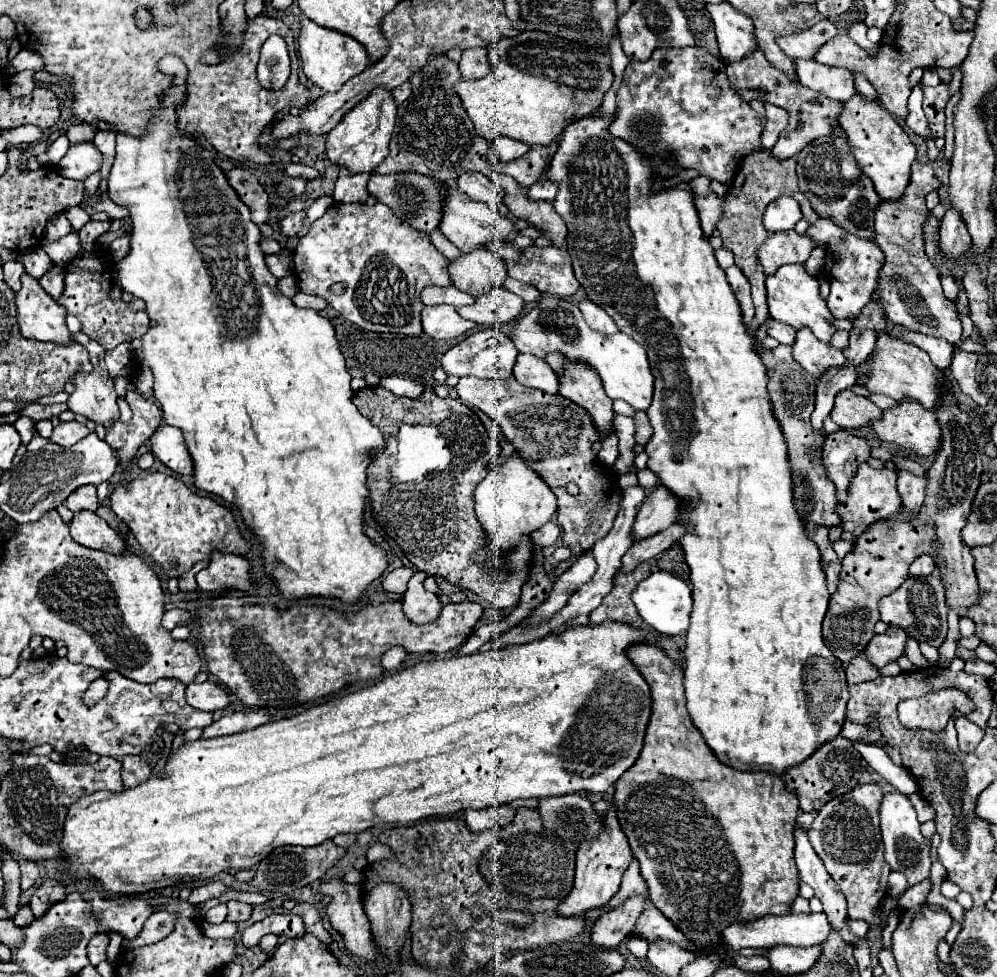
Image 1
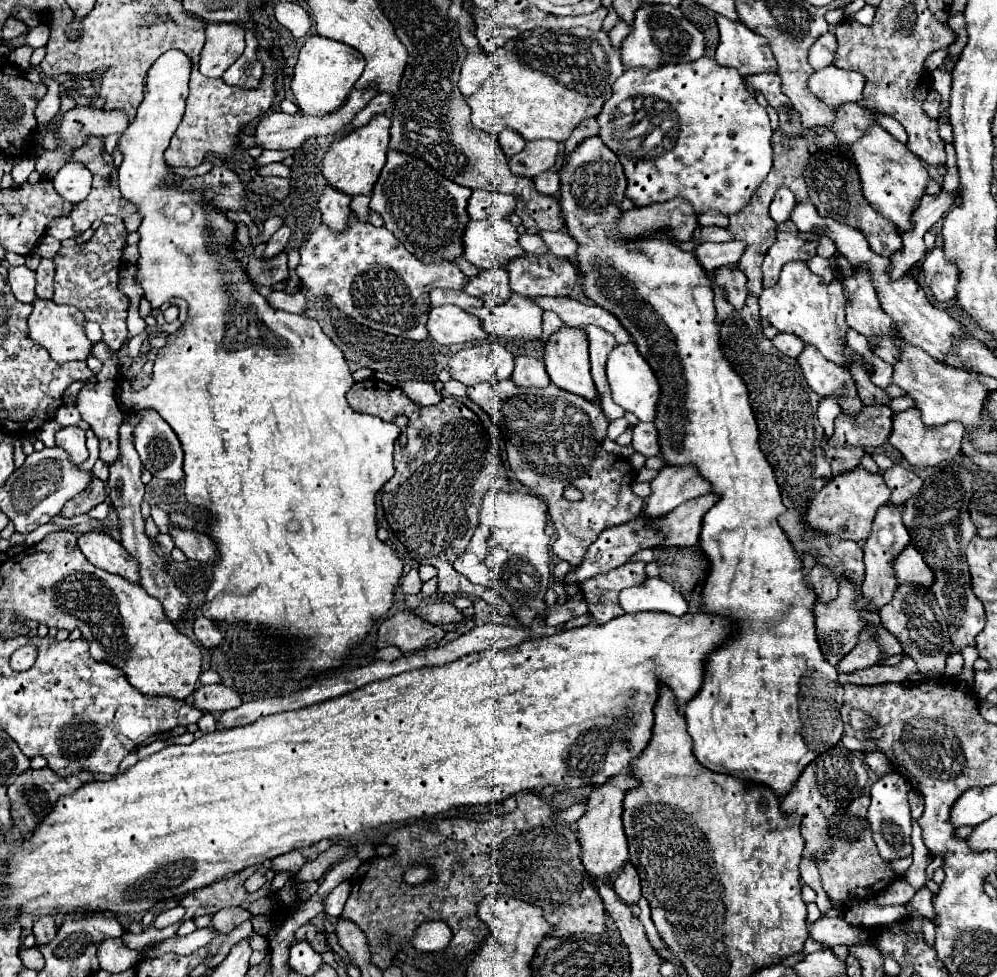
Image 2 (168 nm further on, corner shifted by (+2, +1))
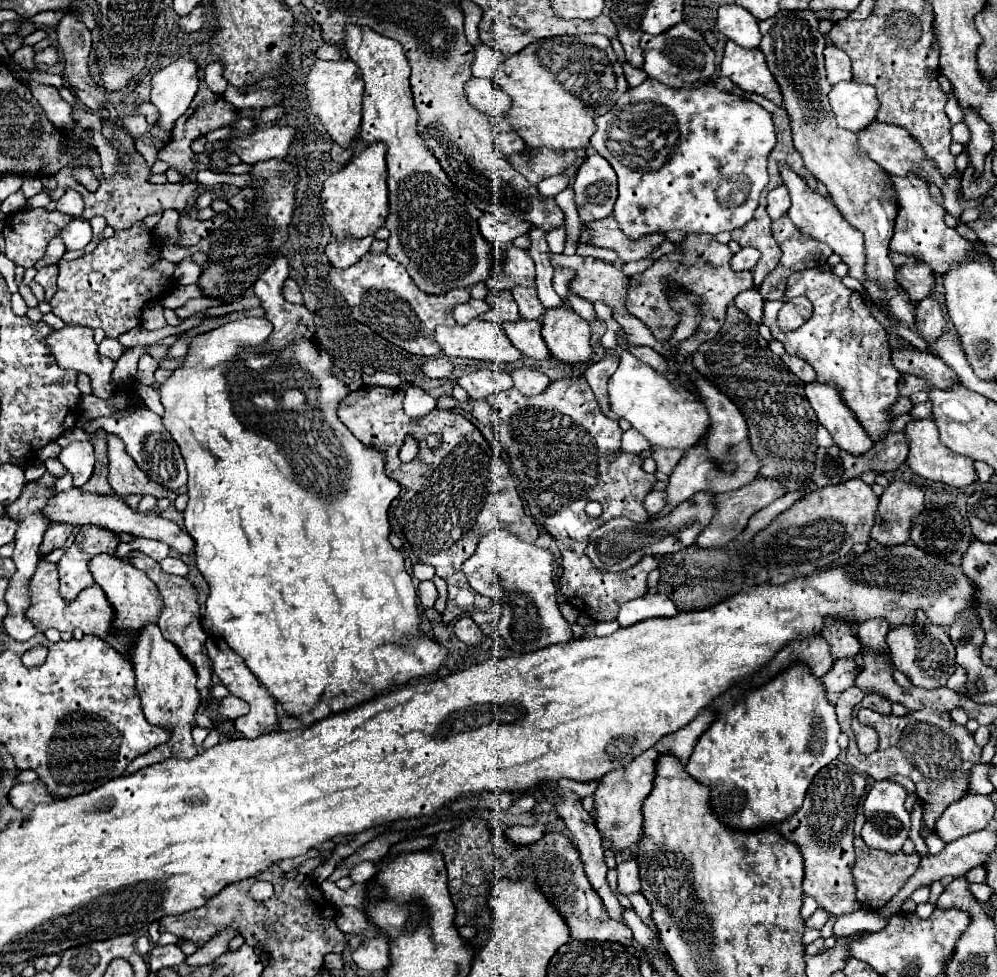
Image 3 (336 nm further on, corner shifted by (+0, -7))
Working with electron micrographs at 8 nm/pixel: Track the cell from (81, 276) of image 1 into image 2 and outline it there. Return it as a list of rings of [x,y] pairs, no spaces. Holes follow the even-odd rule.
[[[105,216],[101,226],[95,230],[91,240],[61,248],[59,256],[55,256],[55,304],[71,304],[79,308],[85,316],[85,320],[93,320],[103,330],[103,342],[111,350],[119,350],[129,332],[127,332],[127,310],[129,310],[129,298],[117,288],[119,282],[119,264],[121,264],[121,250],[125,246],[127,230],[123,226],[123,218],[119,216]]]

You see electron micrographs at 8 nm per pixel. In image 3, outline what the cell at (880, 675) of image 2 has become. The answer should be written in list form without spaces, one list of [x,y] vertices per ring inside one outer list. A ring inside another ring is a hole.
[[[867,694],[867,696],[863,698],[863,704],[865,704],[867,708],[873,708],[873,710],[877,710],[877,712],[891,714],[891,702],[889,702],[887,698],[879,696],[879,694]]]

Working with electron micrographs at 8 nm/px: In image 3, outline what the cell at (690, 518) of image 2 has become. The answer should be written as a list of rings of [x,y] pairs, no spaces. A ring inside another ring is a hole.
[[[757,478],[753,480],[749,486],[733,490],[733,492],[723,492],[721,496],[715,496],[717,502],[717,512],[711,520],[711,524],[701,532],[701,536],[697,538],[697,544],[701,548],[709,548],[709,546],[725,546],[731,540],[735,540],[737,534],[741,534],[747,526],[747,520],[759,512],[761,508],[769,506],[773,500],[785,496],[785,488],[781,488],[781,484],[777,484],[777,480],[765,480],[765,478]]]

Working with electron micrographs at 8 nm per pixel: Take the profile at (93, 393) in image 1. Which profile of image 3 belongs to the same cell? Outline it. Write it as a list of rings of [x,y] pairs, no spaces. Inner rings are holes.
[[[107,434],[109,442],[109,484],[117,496],[131,496],[131,494],[151,494],[155,498],[167,498],[169,492],[165,486],[149,480],[139,466],[133,462],[133,458],[125,452],[125,444],[113,436]]]

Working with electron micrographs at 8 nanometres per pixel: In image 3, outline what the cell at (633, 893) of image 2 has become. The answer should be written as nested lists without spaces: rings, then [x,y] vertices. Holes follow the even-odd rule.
[[[627,860],[617,864],[617,876],[619,876],[619,892],[621,894],[631,894],[641,890],[641,880],[639,880],[639,866],[637,860]]]

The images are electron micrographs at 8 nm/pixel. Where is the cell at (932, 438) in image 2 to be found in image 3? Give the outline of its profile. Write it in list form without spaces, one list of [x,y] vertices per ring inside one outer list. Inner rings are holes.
[[[913,420],[913,424],[909,424],[905,428],[907,438],[909,438],[909,456],[907,462],[911,466],[911,470],[927,480],[935,480],[935,482],[943,482],[955,488],[965,488],[971,482],[977,480],[977,472],[973,468],[973,460],[951,452],[949,448],[945,448],[945,444],[941,444],[939,436],[937,436],[937,426],[933,424],[933,420]]]

